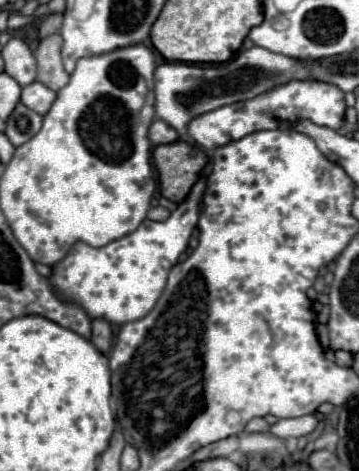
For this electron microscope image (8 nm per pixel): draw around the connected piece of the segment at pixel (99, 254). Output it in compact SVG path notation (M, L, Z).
M199 177L197 185L193 185L193 189L189 191L189 197L183 203L179 203L179 207L169 215L167 221L157 223L157 221L145 219L133 233L129 233L129 235L125 235L117 241L111 241L109 245L99 247L99 249L91 247L83 241L75 243L71 247L71 251L67 253L67 257L53 267L53 275L51 275L53 287L65 299L79 303L91 319L101 317L109 323L123 325L123 323L137 321L137 319L145 317L153 309L157 299L161 297L161 293L165 289L165 283L167 283L169 269L177 263L179 255L187 249L189 237L191 237L191 233L193 233L193 229L197 227L197 221L199 221L199 209L201 209L203 193L205 193L205 177Z

